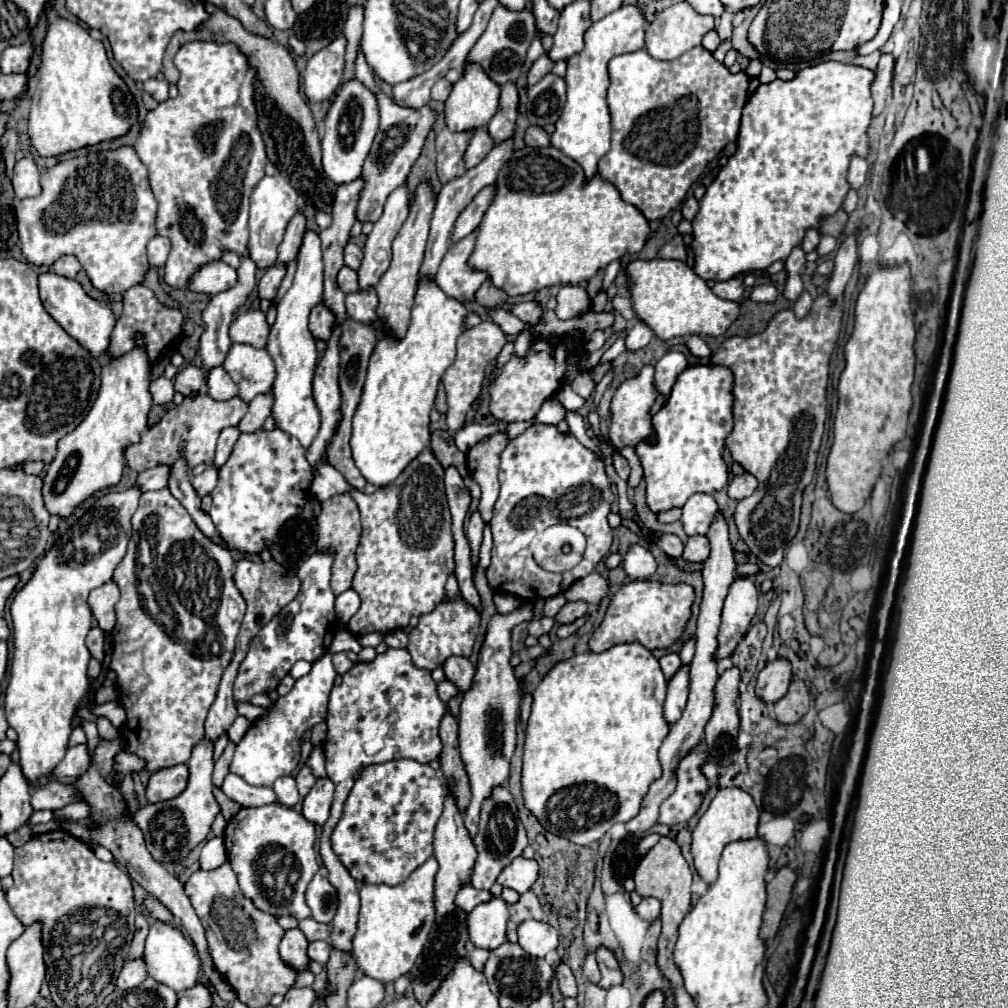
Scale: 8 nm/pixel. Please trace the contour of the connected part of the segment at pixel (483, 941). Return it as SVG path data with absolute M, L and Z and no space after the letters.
M493 897L491 901L479 903L467 915L469 939L475 947L483 947L493 951L501 943L507 941L505 925L509 919L509 905L501 897Z

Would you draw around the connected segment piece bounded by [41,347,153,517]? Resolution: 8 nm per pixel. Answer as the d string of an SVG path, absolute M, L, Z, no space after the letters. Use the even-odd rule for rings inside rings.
M139 347L123 355L121 359L107 361L103 365L97 401L93 403L89 415L81 421L81 425L59 441L57 455L49 463L43 477L41 495L45 509L51 515L69 517L85 499L119 483L125 467L125 447L137 443L141 433L147 429L147 413L153 405L149 383L149 361L145 351Z

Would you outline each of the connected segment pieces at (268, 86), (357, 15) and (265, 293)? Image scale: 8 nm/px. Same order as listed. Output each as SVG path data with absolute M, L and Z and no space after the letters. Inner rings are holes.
M207 3L207 11L211 11L211 19L203 23L203 27L197 27L191 33L177 31L165 51L163 59L163 75L169 85L175 85L179 81L179 71L173 65L173 57L189 41L215 41L215 43L233 43L239 47L239 51L247 57L249 65L257 71L255 75L255 107L259 113L259 131L263 135L267 157L277 167L277 171L291 181L291 185L297 189L299 195L305 197L305 205L331 213L333 211L333 195L337 191L337 185L325 175L321 165L321 141L319 131L315 125L315 119L311 115L311 109L307 101L301 95L301 73L297 69L295 57L291 53L271 41L263 39L259 35L251 35L235 17L227 15L225 11L219 11L217 7L211 7Z
M353 7L349 9L349 17L345 23L343 33L347 35L347 71L343 75L343 81L353 77L353 61L357 57L357 45L361 41L361 25L363 25L363 9L361 7Z
M273 265L265 271L265 275L259 279L257 289L259 289L259 299L269 299L273 301L273 297L277 295L277 289L281 285L281 279L285 277L285 267L283 265Z

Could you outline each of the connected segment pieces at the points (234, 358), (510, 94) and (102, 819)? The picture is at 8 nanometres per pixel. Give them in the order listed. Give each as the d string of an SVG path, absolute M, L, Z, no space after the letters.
M233 345L223 361L223 369L231 375L231 379L239 385L239 397L245 399L247 403L259 395L259 393L267 393L275 381L275 365L271 355L265 349L257 349L251 345Z
M507 81L501 87L501 97L499 97L499 109L493 115L493 119L489 121L487 129L491 133L491 137L495 139L495 143L501 143L503 139L513 137L513 129L515 129L515 119L517 119L517 85L515 81Z
M113 739L113 741L101 741L101 745L95 749L95 753L93 753L93 763L91 763L91 767L87 769L87 773L83 775L83 777L79 777L77 781L75 781L75 787L79 787L79 793L81 793L81 797L85 799L85 801L89 801L89 805L91 805L91 821L97 821L99 823L99 829L87 829L87 825L79 825L79 823L63 823L63 829L67 829L71 835L75 835L77 839L83 839L85 843L89 843L89 841L95 841L95 843L99 843L99 845L103 845L105 849L109 849L111 853L113 853L113 857L115 857L115 861L117 863L121 863L121 865L125 865L127 867L127 871L129 871L129 875L149 893L149 895L153 895L159 903L163 903L171 913L173 913L173 917L177 919L177 923L185 929L185 933L193 939L193 943L195 943L195 947L197 947L197 951L199 951L199 957L201 957L201 963L203 963L203 967L205 967L205 973L209 975L209 981L213 983L213 987L217 989L217 995L221 997L221 999L225 999L225 1001L235 1001L235 989L219 975L219 971L213 967L213 961L211 961L211 953L209 953L209 945L207 945L207 937L205 937L205 929L203 929L203 925L201 925L201 921L199 921L199 917L197 917L197 913L195 913L195 909L193 909L193 905L191 905L191 901L187 899L187 895L185 895L185 891L183 891L183 885L173 877L173 875L169 875L167 873L167 869L163 867L163 865L159 865L159 863L155 863L153 859L151 859L151 853L147 851L147 847L145 847L145 841L143 841L143 833L137 829L137 825L131 821L131 823L127 823L127 819L123 819L123 805L121 805L121 795L119 795L119 791L117 789L113 789L105 779L107 779L107 775L111 773L111 765L113 765L113 755L117 753L117 751L121 751L123 749L123 743L121 743L121 739Z

